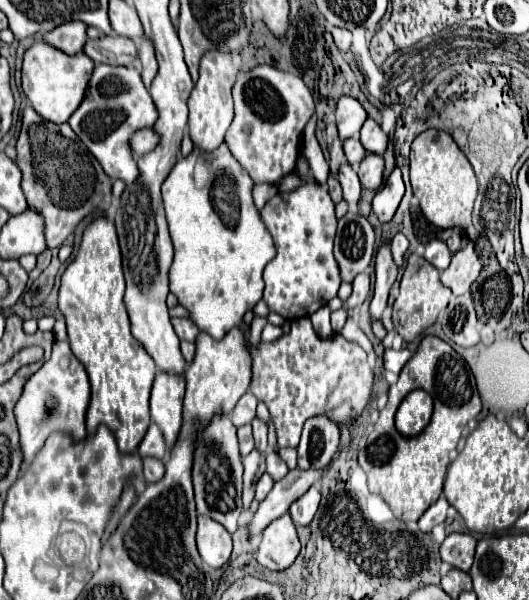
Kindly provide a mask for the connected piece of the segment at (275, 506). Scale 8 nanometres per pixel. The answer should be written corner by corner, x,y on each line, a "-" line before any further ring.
300,468
290,470
282,480
278,480
266,500
260,502
258,512
250,520
250,536
258,536
272,520
288,512
290,504
296,502
324,472
304,472

